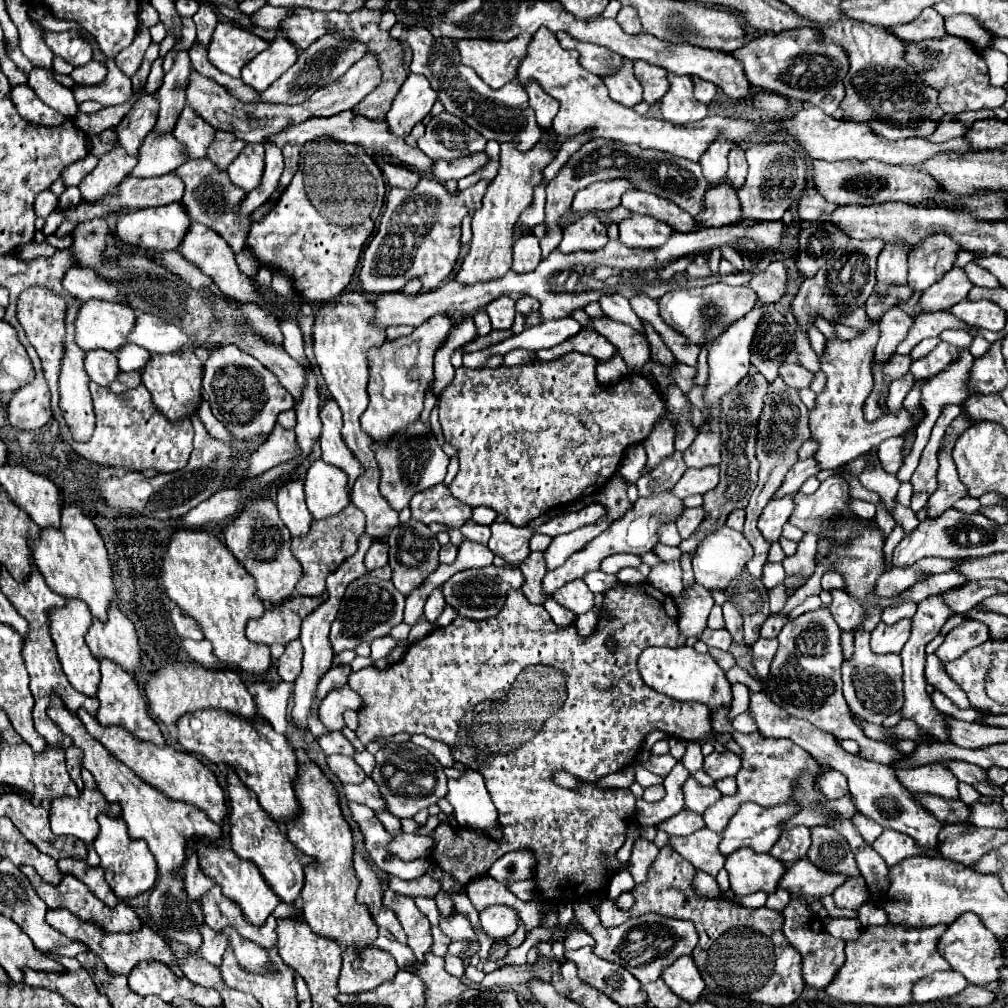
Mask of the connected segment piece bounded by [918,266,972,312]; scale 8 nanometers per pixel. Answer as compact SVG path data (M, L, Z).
M954 266L948 274L944 274L944 278L940 282L932 284L928 290L922 292L922 296L918 300L918 308L922 312L948 310L950 306L960 302L970 292L970 288L972 288L972 284L968 282L964 270Z

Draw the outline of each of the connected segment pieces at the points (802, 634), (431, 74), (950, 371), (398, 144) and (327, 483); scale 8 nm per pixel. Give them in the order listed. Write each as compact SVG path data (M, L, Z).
M826 606L806 612L794 620L790 620L778 634L778 652L772 660L770 674L766 680L766 692L772 702L784 708L794 718L804 718L812 722L816 728L834 734L838 740L852 738L860 747L859 756L866 760L892 764L900 760L904 754L886 742L868 738L852 720L852 712L848 710L842 696L842 680L840 680L840 664L844 662L840 634L836 620L832 618Z
M408 26L406 44L414 52L410 72L424 74L432 82L432 88L438 92L438 100L444 102L444 108L450 114L464 118L464 122L476 128L486 140L518 140L520 150L530 150L540 140L542 128L536 126L534 110L528 104L528 94L518 82L510 82L500 90L492 90L474 74L472 68L460 64L460 54L452 38L434 38L424 26Z
M960 348L960 350L958 350L958 358L954 358L954 360L950 362L950 366L948 366L944 372L940 372L940 374L936 374L936 376L932 376L932 378L914 378L914 388L920 388L920 404L922 404L922 408L926 410L926 416L924 416L924 420L922 420L922 422L918 424L918 428L916 428L916 438L914 438L912 454L910 454L908 458L904 458L904 464L902 464L902 468L898 470L898 474L896 474L896 476L900 478L900 482L908 480L908 478L912 476L912 472L916 470L918 460L920 460L920 454L922 454L924 446L926 446L928 440L930 440L930 430L932 430L932 426L936 424L936 418L940 416L942 408L948 406L948 404L958 404L958 406L960 406L960 402L964 402L964 398L968 398L968 394L964 394L962 382L964 382L964 378L968 376L968 370L972 368L972 362L974 362L974 356L972 356L968 350Z
M346 110L344 114L328 116L328 118L308 118L306 122L296 124L296 126L284 130L284 134L272 136L270 140L272 140L276 146L284 146L284 144L298 144L298 146L302 146L302 144L306 144L308 140L322 138L322 136L324 136L324 138L332 138L332 140L338 140L338 142L362 146L364 150L368 150L368 154L380 154L380 156L388 158L390 162L400 162L400 164L404 164L404 166L408 166L408 168L418 170L420 174L432 174L434 160L428 158L420 148L408 146L402 136L392 134L386 120L370 120L370 118L364 118L362 114L354 114L352 110Z
M316 460L304 482L306 504L314 520L324 520L328 516L340 514L350 504L348 478L338 468Z

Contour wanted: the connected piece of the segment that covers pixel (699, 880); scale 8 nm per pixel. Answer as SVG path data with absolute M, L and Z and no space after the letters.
M696 870L692 886L694 886L694 892L700 898L718 898L722 894L716 878L710 876L710 874L706 874L706 872L702 872L702 870Z

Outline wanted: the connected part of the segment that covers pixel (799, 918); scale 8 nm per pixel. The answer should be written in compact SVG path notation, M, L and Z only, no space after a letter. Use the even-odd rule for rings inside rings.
M792 898L790 904L784 908L784 936L788 942L800 952L802 956L802 974L804 982L812 988L824 988L828 982L832 982L836 970L844 964L844 942L830 936L824 928L824 924L808 914L808 902L802 898Z

